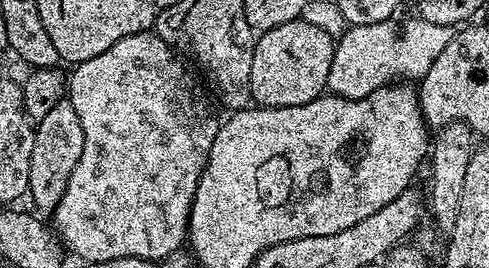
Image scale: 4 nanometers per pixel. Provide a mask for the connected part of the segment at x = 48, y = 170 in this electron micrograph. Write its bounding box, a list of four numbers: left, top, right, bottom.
[28,98,83,214]

